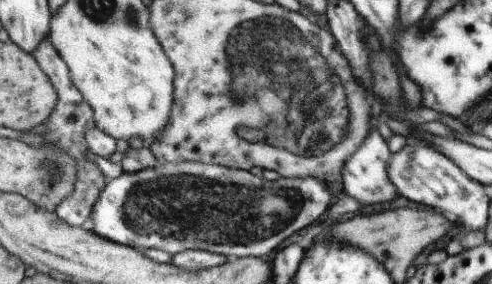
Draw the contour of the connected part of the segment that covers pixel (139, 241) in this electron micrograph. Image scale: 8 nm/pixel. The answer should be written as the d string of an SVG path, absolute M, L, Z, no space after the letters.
M201 161L158 162L135 173L123 172L108 181L93 212L93 232L111 242L132 246L144 253L152 248L169 250L171 240L183 240L183 248L207 250L229 258L267 256L289 234L315 222L331 202L325 180L279 177L266 181L249 170L232 169Z

